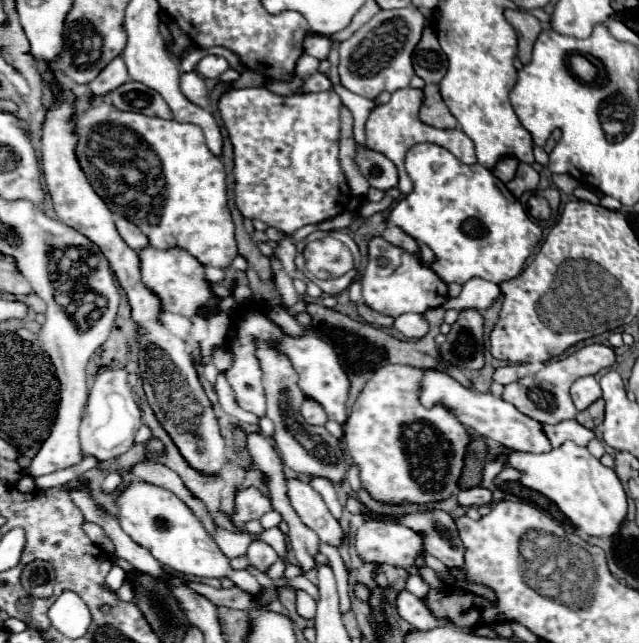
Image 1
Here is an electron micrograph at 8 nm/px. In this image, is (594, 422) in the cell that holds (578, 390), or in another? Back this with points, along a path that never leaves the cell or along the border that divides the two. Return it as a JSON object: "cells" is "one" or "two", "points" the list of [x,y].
{"cells":"two","points":[[578,412],[583,411],[583,409],[587,409],[587,407],[589,407],[591,403],[594,403],[595,401],[597,401],[597,399],[599,399]]}

